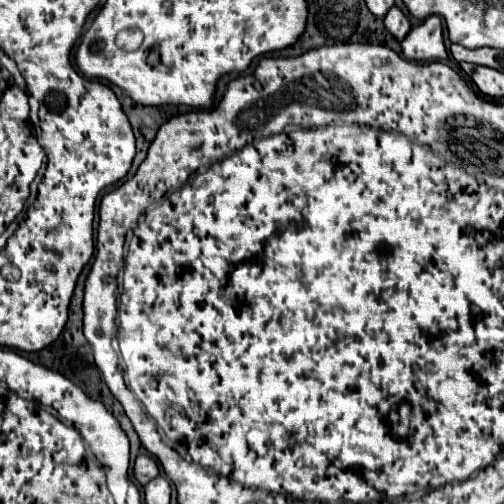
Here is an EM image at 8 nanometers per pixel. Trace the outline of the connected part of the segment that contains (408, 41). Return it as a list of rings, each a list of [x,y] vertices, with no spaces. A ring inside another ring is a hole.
[[[430,15],[414,25],[408,37],[402,39],[402,53],[410,61],[446,61],[448,51],[444,47],[440,17]]]

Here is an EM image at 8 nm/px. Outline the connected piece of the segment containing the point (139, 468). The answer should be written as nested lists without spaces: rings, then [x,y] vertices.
[[[138,455],[134,465],[134,477],[140,485],[146,485],[150,479],[156,479],[160,473],[158,463],[150,455]]]

